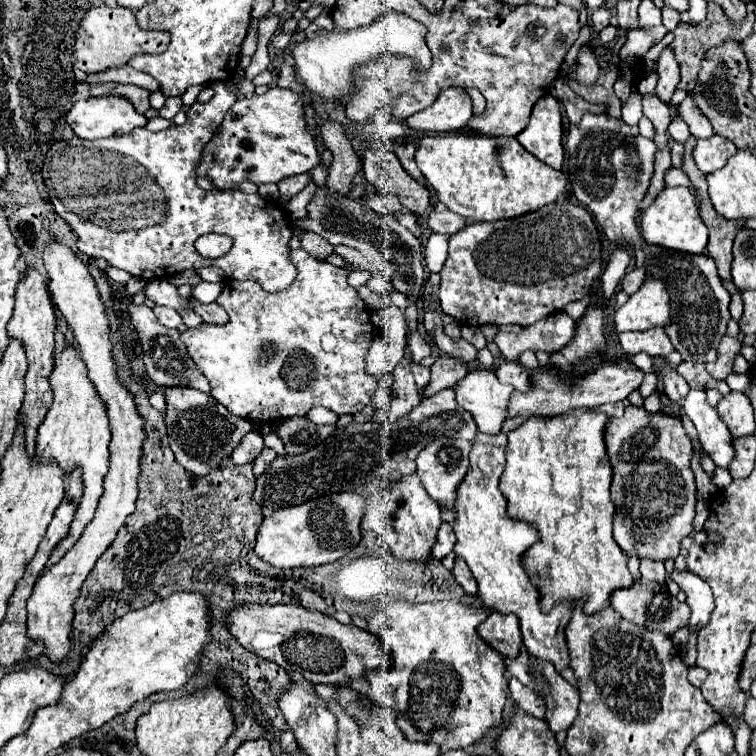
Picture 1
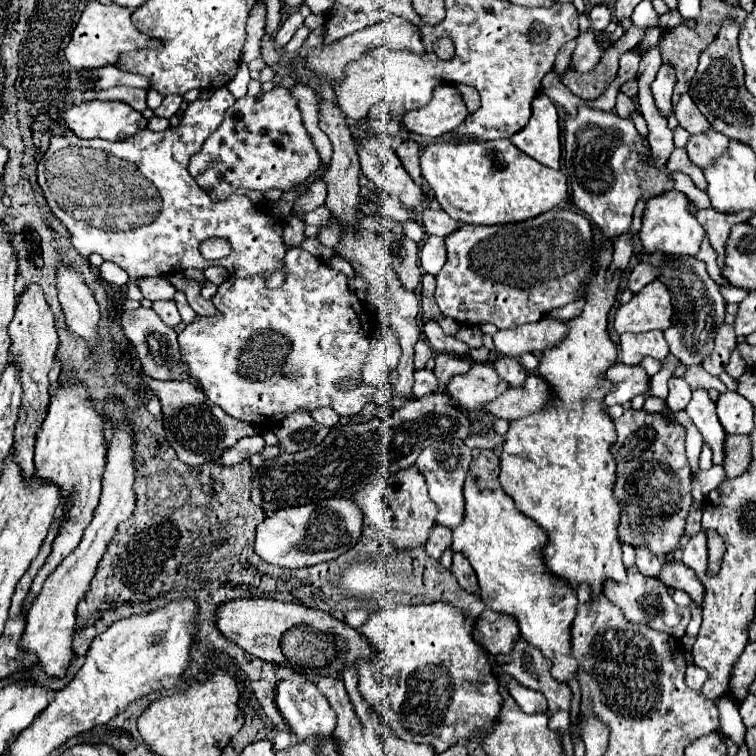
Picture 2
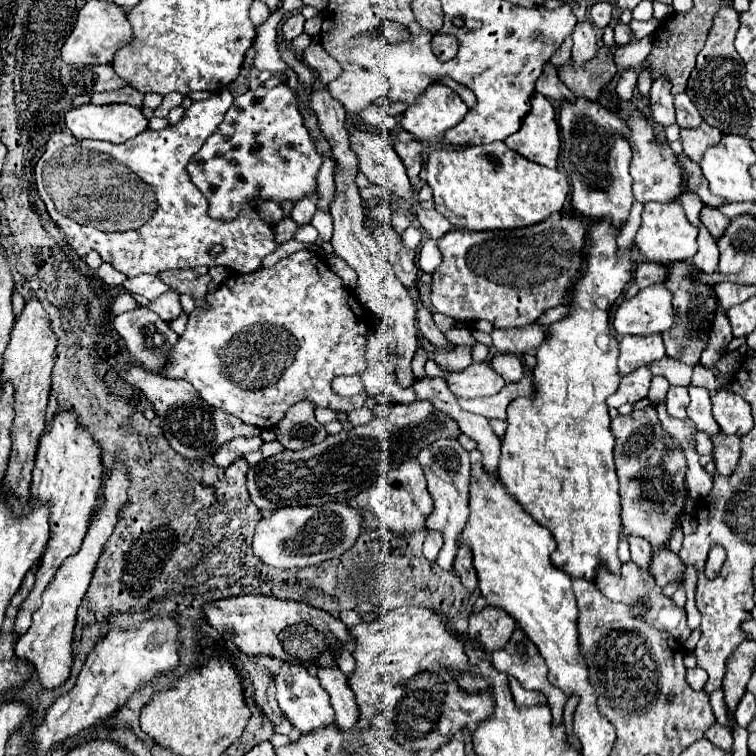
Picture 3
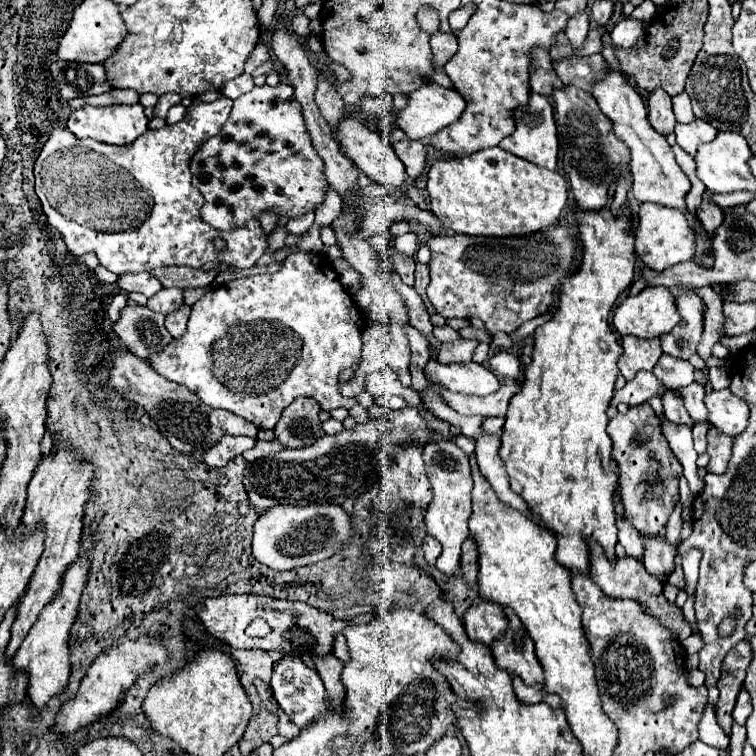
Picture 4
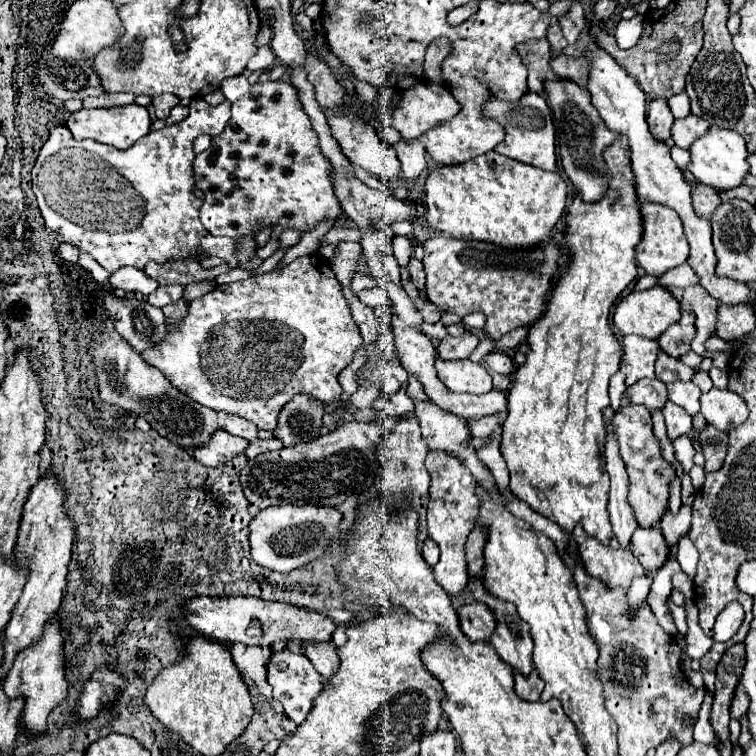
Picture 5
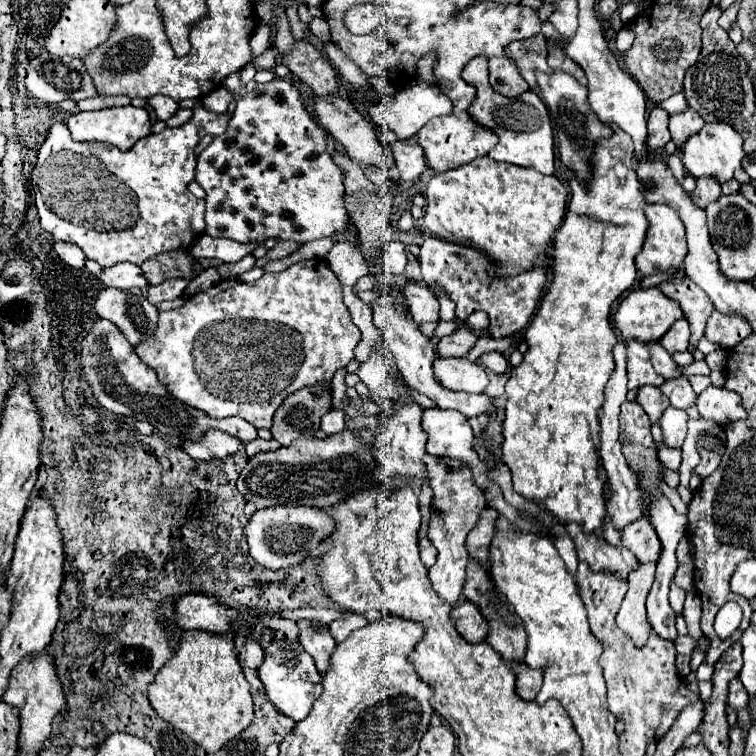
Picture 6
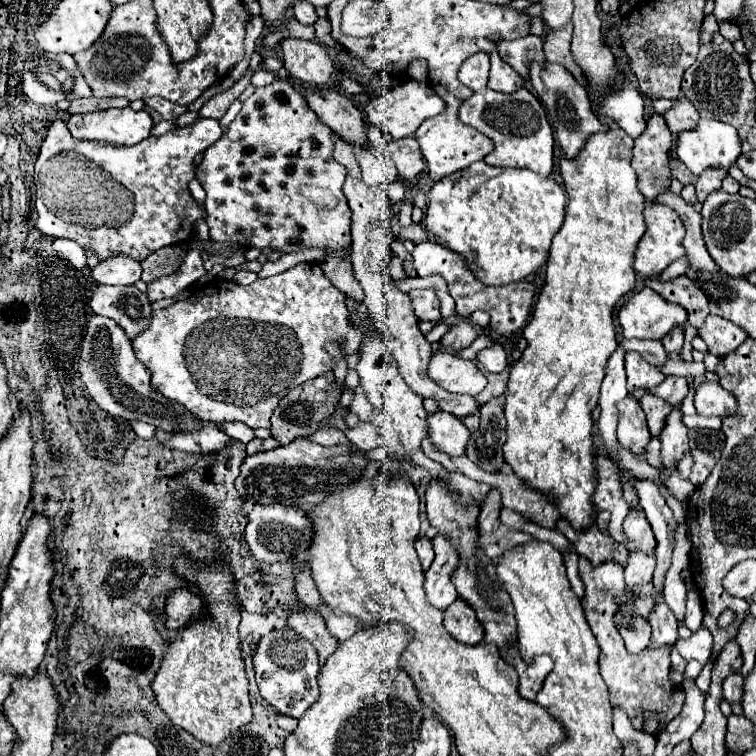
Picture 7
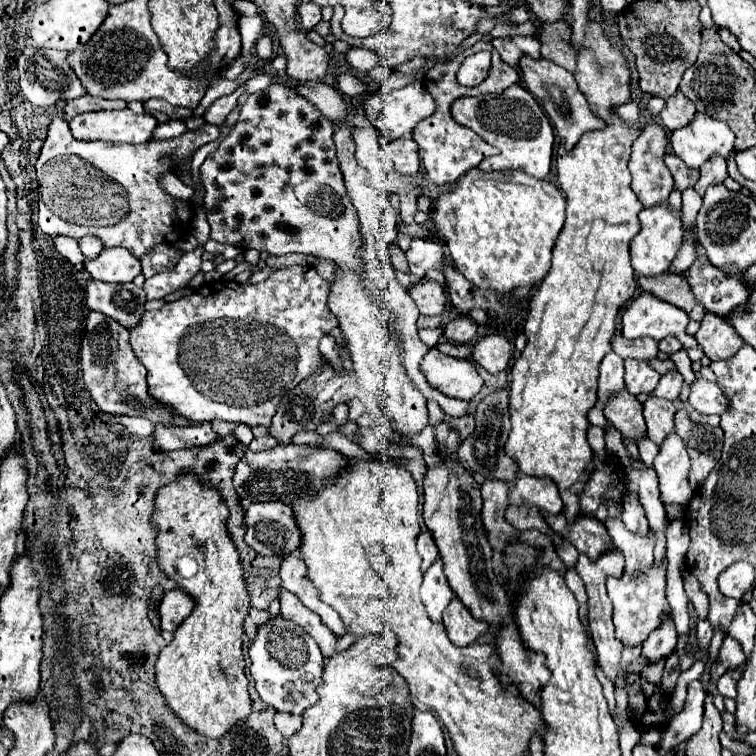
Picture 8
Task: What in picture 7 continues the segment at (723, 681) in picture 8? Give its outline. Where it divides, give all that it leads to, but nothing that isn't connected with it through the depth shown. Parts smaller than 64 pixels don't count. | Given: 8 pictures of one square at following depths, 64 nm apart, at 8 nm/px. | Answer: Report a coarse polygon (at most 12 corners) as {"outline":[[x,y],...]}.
{"outline":[[740,672],[722,682],[724,700],[740,702]]}

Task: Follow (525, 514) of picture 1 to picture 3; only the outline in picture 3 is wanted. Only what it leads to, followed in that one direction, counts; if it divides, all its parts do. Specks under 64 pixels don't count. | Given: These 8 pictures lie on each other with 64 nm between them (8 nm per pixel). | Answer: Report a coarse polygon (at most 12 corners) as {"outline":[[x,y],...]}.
{"outline":[[608,216],[534,392],[508,406],[500,480],[552,562],[620,572],[608,310],[632,280]]}

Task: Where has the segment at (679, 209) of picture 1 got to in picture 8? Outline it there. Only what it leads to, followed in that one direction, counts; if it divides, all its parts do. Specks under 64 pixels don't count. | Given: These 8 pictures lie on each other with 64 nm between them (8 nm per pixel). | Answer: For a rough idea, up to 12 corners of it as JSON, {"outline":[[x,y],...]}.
{"outline":[[666,204],[640,212],[630,242],[632,268],[668,272],[682,244],[682,222]]}

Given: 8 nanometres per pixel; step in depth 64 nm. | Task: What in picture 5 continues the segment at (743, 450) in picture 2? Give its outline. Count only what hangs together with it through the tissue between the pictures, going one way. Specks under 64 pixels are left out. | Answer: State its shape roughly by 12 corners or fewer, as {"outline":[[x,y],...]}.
{"outline":[[706,426],[700,446],[704,472],[722,468],[728,434]]}

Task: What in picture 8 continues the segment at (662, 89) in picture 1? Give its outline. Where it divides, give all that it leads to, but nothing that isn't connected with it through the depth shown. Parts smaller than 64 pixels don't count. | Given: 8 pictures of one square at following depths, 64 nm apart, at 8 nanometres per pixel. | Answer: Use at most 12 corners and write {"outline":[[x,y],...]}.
{"outline":[[648,124],[632,144],[628,170],[644,208],[674,188],[664,164],[666,132]]}

